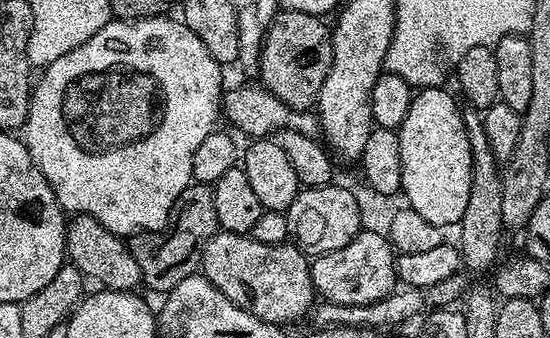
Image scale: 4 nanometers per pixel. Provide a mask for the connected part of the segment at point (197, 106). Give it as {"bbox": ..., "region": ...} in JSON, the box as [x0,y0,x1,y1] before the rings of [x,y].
{"bbox":[23,17,223,236],"region":[[[169,17],[110,20],[103,28],[99,28],[99,32],[95,32],[95,36],[91,36],[91,40],[79,44],[79,48],[59,56],[59,60],[44,67],[42,74],[45,75],[38,82],[36,79],[29,96],[29,115],[23,127],[23,141],[39,172],[53,190],[62,211],[70,215],[90,214],[96,222],[103,224],[103,228],[118,236],[133,236],[138,232],[165,229],[173,213],[174,202],[193,182],[191,156],[195,156],[195,148],[199,148],[199,143],[218,125],[217,114],[219,118],[223,110],[222,64],[212,58],[211,52],[204,47],[199,36],[184,21],[176,18],[176,22]]]}

